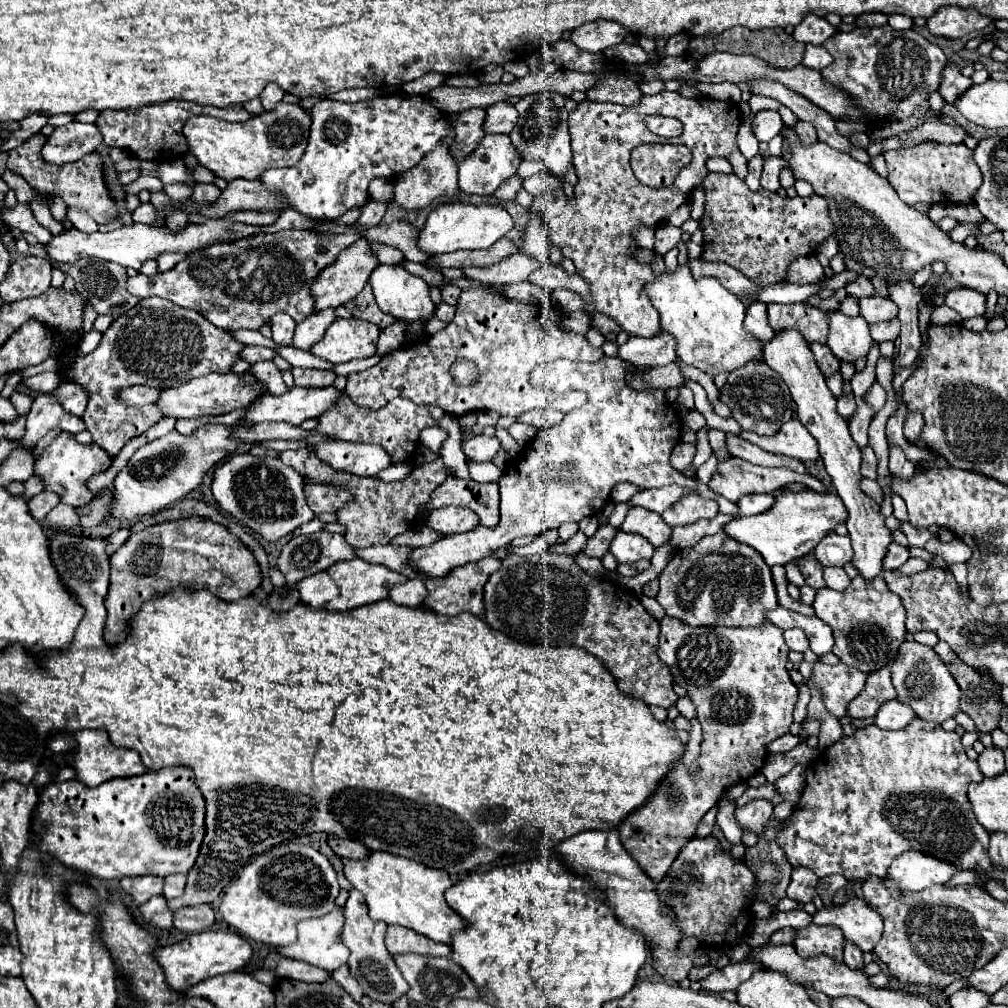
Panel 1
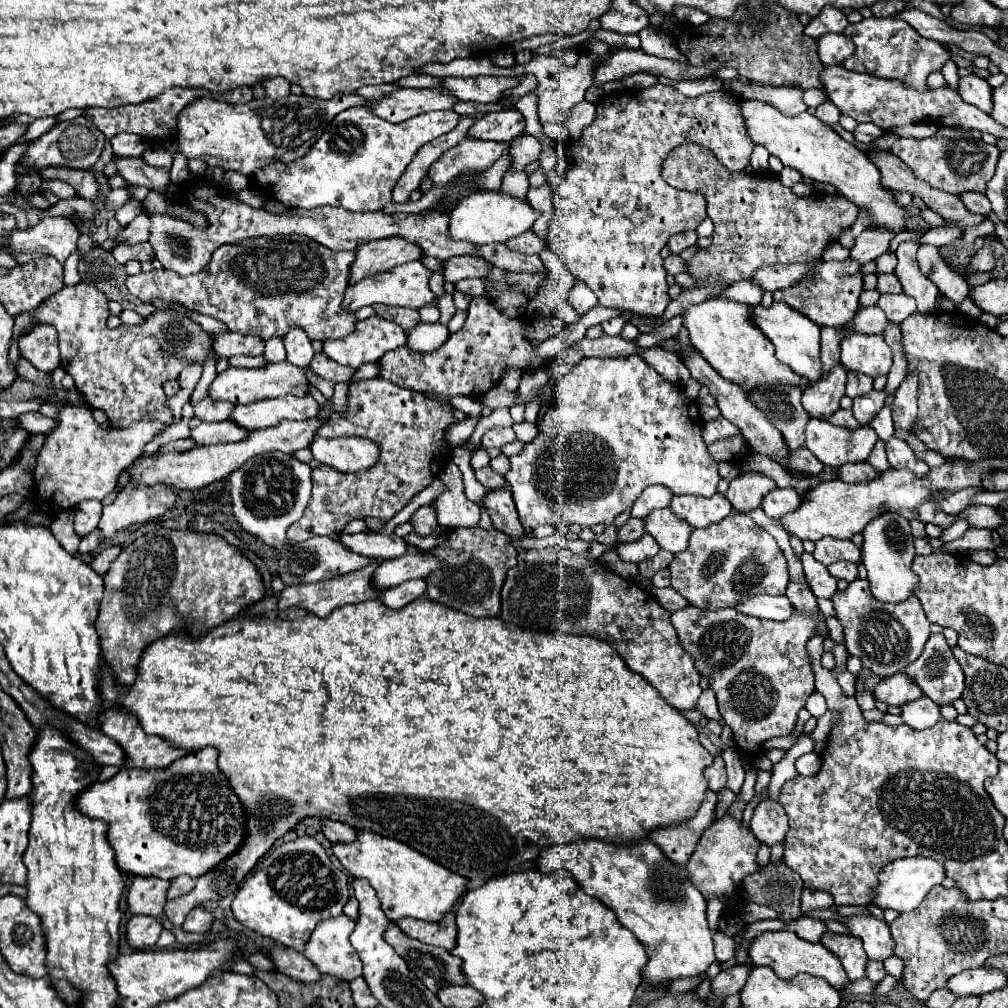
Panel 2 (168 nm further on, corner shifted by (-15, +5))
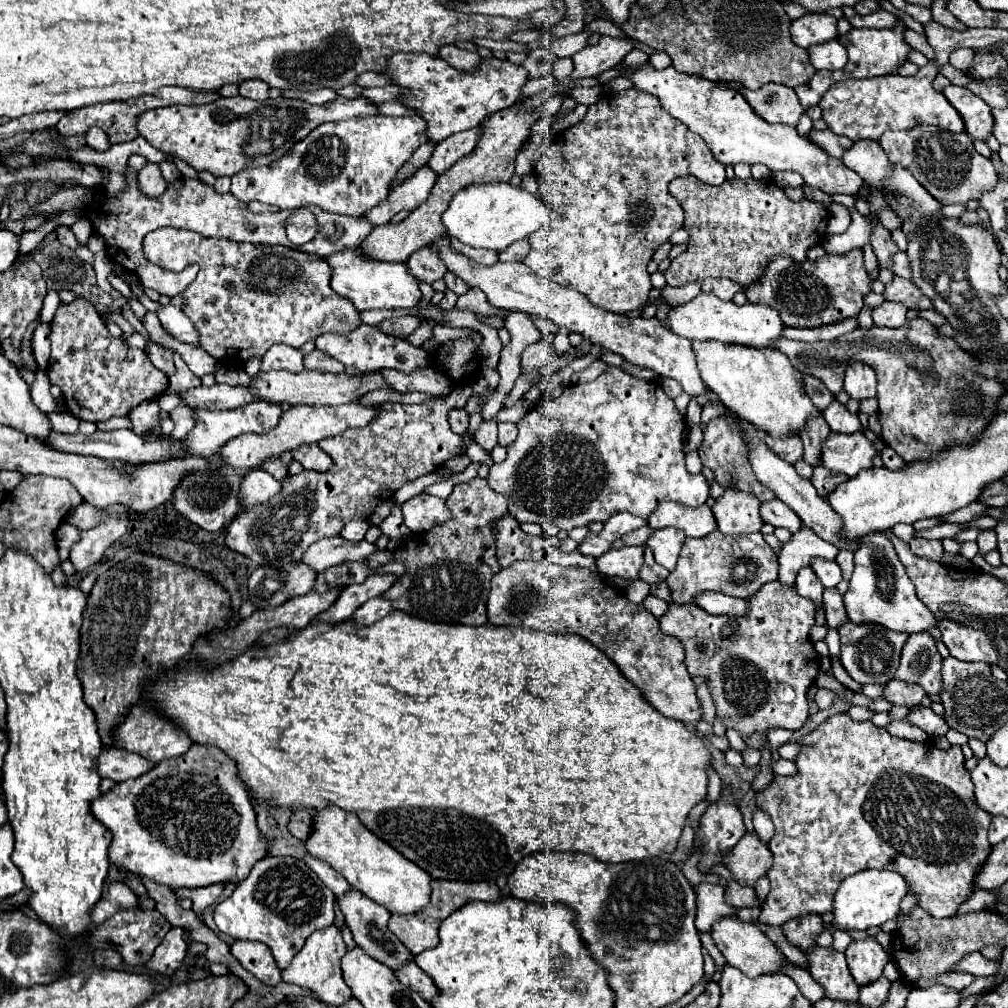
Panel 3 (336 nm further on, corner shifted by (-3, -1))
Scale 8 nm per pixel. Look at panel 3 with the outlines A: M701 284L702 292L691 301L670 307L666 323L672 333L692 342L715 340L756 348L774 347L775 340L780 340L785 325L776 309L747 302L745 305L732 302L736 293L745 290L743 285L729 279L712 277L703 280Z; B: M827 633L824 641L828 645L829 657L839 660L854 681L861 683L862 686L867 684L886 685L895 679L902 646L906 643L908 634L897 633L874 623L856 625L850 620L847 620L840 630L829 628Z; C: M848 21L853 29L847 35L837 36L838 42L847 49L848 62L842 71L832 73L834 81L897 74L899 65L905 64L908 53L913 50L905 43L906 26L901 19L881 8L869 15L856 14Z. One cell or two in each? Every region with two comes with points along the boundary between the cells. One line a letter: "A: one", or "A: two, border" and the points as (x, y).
A: two, border (702, 292), (714, 294), (721, 300), (731, 301)
B: two, border (838, 630), (840, 645), (840, 660)
C: two, border (900, 23), (898, 22), (891, 28), (853, 28)

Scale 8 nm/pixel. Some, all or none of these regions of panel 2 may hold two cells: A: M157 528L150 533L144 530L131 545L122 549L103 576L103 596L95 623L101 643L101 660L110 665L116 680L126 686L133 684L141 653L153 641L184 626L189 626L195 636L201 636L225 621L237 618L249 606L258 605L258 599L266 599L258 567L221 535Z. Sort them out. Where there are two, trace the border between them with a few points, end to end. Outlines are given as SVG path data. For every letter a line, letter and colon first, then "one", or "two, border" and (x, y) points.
A: one

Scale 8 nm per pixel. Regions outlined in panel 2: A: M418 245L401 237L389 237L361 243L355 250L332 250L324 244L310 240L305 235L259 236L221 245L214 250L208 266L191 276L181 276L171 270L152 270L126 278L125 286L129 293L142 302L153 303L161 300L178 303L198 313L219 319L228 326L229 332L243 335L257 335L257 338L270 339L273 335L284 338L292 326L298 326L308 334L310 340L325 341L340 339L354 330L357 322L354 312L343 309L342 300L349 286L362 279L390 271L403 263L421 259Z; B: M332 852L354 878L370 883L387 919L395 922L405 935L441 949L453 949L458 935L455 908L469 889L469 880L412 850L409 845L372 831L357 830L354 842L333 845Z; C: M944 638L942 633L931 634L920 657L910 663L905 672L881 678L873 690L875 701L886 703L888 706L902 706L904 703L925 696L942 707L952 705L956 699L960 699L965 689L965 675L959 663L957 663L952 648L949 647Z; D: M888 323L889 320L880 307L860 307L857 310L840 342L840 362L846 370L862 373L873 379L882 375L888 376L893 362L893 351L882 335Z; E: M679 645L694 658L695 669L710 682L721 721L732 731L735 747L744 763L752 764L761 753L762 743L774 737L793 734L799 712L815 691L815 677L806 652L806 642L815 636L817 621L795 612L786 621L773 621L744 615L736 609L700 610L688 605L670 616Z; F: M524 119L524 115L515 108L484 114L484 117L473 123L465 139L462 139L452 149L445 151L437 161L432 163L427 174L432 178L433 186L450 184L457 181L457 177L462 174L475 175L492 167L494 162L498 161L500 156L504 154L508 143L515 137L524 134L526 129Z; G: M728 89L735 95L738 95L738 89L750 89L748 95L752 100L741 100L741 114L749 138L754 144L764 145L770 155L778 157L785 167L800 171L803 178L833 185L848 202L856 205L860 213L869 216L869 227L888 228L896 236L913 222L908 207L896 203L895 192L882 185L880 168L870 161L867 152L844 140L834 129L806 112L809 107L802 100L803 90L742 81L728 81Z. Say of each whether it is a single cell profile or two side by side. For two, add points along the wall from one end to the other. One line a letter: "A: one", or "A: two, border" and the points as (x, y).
A: two, border (355, 250), (356, 255), (349, 266), (347, 280), (349, 285)
B: two, border (454, 912), (449, 911), (439, 922), (428, 922), (412, 916), (399, 918), (395, 922)
C: two, border (905, 671), (905, 674), (920, 689), (923, 695)
D: two, border (845, 335), (853, 331), (881, 335)
E: one
F: two, border (467, 136), (505, 141), (507, 143)
G: two, border (752, 100), (764, 100), (787, 116), (805, 112)

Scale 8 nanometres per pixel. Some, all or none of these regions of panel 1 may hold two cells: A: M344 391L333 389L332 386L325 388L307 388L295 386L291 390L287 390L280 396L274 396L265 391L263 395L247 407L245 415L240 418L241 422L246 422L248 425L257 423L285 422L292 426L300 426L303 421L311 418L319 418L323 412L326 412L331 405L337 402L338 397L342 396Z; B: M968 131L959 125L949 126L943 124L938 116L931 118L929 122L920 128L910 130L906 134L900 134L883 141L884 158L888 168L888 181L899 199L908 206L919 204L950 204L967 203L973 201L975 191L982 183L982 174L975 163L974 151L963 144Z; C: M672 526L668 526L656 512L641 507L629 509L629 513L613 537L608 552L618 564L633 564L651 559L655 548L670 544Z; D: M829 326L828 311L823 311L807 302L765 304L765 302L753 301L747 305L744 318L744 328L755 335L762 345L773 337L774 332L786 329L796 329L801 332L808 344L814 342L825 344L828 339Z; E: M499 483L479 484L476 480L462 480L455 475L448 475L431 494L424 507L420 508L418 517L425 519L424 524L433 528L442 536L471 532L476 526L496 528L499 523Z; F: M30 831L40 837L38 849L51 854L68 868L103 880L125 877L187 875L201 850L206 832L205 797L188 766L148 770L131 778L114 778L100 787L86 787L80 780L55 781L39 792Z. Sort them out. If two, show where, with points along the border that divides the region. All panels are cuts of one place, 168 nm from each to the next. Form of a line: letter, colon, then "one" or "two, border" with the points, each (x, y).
A: one
B: two, border (962, 143), (943, 143), (926, 140), (917, 145), (884, 150)
C: two, border (619, 529), (642, 535), (654, 548)
D: two, border (767, 304), (768, 324), (774, 331)
E: two, border (426, 518), (433, 509), (451, 504), (467, 507), (477, 516), (480, 524)
F: one

